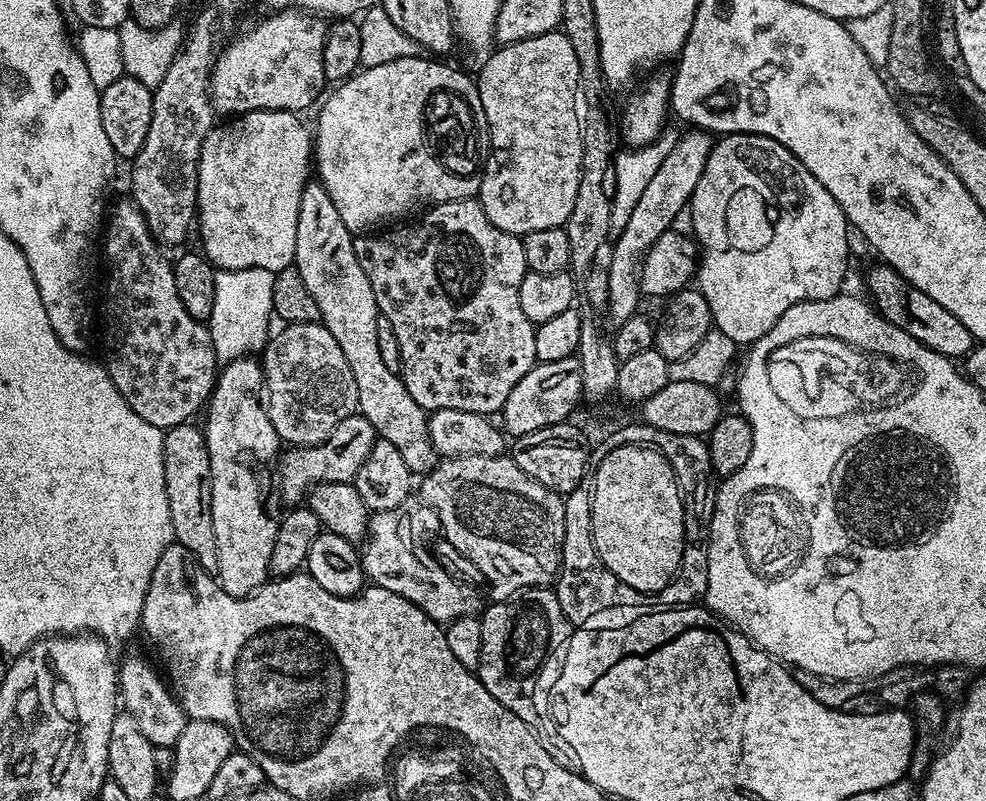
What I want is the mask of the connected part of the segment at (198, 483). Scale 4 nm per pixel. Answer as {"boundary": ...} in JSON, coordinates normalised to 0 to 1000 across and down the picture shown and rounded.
{"boundary":[[[192,527],[190,529],[182,529],[175,534],[169,536],[166,539],[166,600],[168,602],[168,617],[170,618],[170,642],[169,648],[172,650],[172,664],[176,670],[177,678],[189,682],[192,694],[199,700],[208,713],[218,715],[221,707],[221,682],[217,674],[217,647],[215,645],[215,593],[213,592],[213,567],[211,566],[211,557],[209,546],[202,533],[198,534],[198,528]]]}

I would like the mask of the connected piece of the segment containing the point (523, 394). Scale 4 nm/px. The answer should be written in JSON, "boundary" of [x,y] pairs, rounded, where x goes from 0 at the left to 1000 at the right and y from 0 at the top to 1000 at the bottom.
{"boundary":[[[577,447],[557,454],[545,453],[529,472],[529,477],[525,477],[521,487],[517,487],[517,497],[513,497],[509,511],[510,538],[516,546],[526,547],[554,532],[573,528],[579,521],[576,518],[583,512],[584,503],[589,503],[591,488],[587,448]]]}

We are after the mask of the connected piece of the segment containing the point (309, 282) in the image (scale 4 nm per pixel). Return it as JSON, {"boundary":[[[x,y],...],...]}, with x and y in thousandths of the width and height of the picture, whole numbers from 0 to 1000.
{"boundary":[[[314,227],[307,237],[306,252],[303,255],[302,292],[300,293],[298,333],[306,342],[306,352],[310,352],[310,362],[318,367],[318,377],[323,377],[325,400],[339,417],[339,427],[347,432],[347,442],[355,452],[355,462],[361,468],[361,479],[366,491],[373,492],[377,484],[377,514],[375,523],[382,546],[396,552],[408,567],[408,577],[420,592],[437,591],[443,583],[444,566],[438,554],[438,543],[434,539],[435,516],[420,497],[416,497],[416,487],[412,487],[409,473],[398,466],[399,456],[389,448],[383,429],[382,401],[385,386],[381,383],[379,362],[375,357],[375,347],[367,337],[361,321],[361,300],[359,292],[343,272],[343,262],[339,262],[339,252],[335,252],[335,242],[331,242],[328,230]]]}

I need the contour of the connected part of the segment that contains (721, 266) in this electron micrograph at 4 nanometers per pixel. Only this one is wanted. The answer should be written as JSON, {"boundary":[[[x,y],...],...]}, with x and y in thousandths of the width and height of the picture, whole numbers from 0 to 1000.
{"boundary":[[[743,165],[731,169],[723,179],[722,191],[716,197],[716,212],[712,212],[712,222],[708,222],[708,232],[702,240],[701,260],[702,285],[706,288],[704,300],[712,311],[712,318],[708,325],[708,358],[720,382],[725,408],[746,432],[759,429],[762,424],[771,424],[775,418],[778,421],[787,398],[797,387],[801,387],[801,382],[814,375],[837,375],[853,363],[852,353],[860,340],[861,277],[848,248],[842,242],[842,237],[838,237],[838,232],[834,232],[834,227],[830,227],[830,222],[826,222],[826,217],[822,217],[815,203],[793,177],[780,170],[770,170],[767,165]]]}

